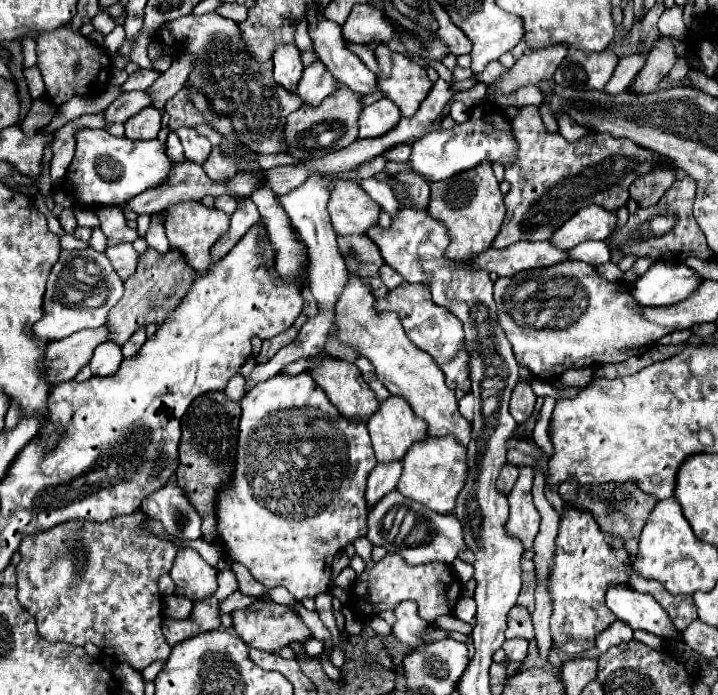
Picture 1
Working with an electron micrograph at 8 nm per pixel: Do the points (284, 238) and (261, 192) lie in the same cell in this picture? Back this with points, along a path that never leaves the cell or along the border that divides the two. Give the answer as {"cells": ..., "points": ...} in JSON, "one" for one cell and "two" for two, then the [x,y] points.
{"cells":"one","points":[[266,212]]}

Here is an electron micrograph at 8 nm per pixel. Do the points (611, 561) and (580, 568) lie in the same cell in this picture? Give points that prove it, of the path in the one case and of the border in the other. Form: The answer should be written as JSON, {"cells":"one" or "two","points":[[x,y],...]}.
{"cells":"one","points":[[609,562]]}

